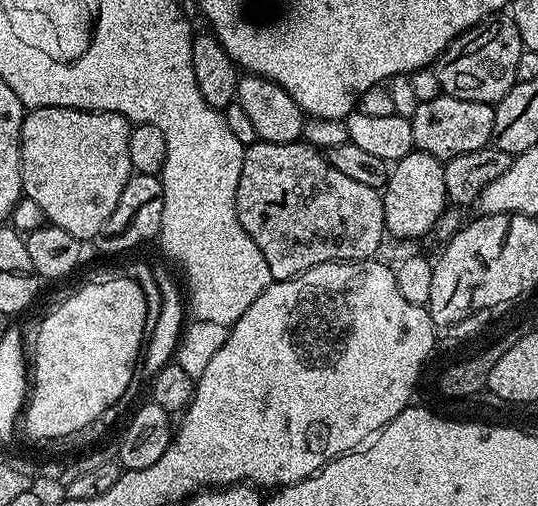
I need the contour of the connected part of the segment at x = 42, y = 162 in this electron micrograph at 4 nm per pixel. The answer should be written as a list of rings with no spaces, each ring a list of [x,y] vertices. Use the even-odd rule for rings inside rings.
[[[33,108],[24,115],[19,131],[23,195],[41,206],[48,225],[84,242],[98,237],[133,175],[129,162],[131,129],[129,121],[116,112]]]

